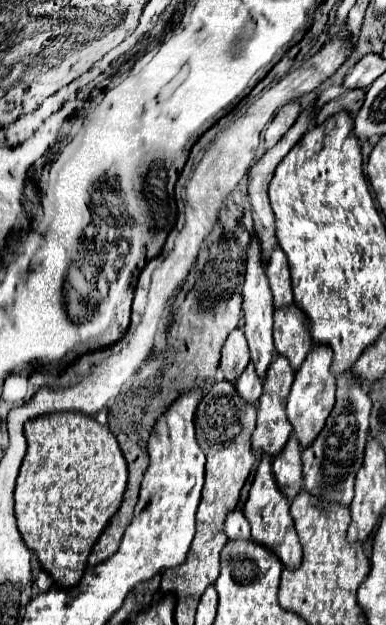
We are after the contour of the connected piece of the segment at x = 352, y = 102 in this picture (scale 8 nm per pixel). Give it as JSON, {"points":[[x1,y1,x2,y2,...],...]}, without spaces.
{"points":[[349,90,349,92,341,94,339,98,327,102,327,104,317,112,315,122,321,124,321,122,325,122,331,114,341,112,341,110,349,112,351,116,355,116,355,112,359,112,359,108,361,108,361,104,363,104,363,98,365,98,365,90]]}

